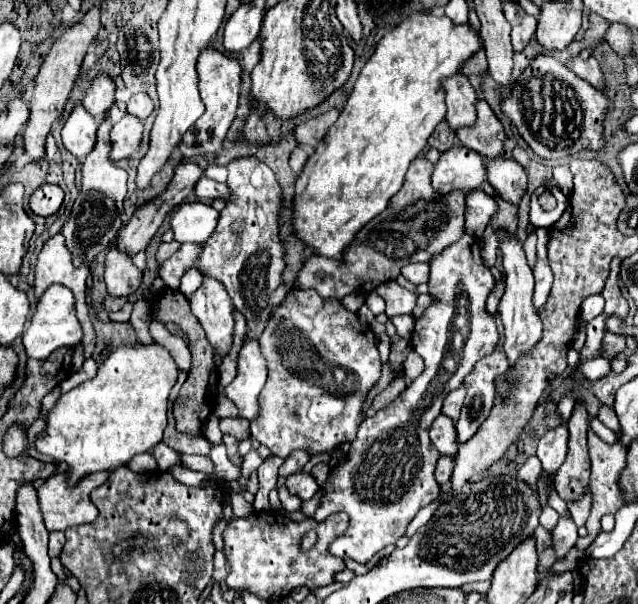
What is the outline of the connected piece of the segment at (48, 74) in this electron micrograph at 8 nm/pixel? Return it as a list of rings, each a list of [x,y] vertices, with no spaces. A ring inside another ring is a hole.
[[[91,9],[81,19],[81,23],[67,29],[55,41],[55,45],[51,47],[49,55],[45,57],[45,61],[43,61],[37,77],[35,77],[35,89],[33,89],[31,97],[29,97],[29,123],[27,123],[25,133],[23,133],[23,147],[25,147],[25,153],[29,155],[29,159],[33,163],[37,163],[37,161],[41,161],[45,157],[45,143],[47,143],[47,137],[51,133],[51,125],[61,115],[61,109],[65,107],[65,103],[69,99],[69,93],[71,93],[71,89],[75,85],[75,79],[77,79],[81,63],[83,63],[83,57],[87,55],[87,47],[89,47],[89,43],[93,39],[97,39],[99,27],[101,27],[99,9]]]

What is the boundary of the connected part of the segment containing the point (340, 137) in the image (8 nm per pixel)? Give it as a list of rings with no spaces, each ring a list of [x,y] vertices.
[[[425,9],[409,15],[379,41],[375,53],[361,69],[361,75],[339,119],[329,129],[325,141],[309,157],[303,173],[297,177],[293,227],[295,235],[305,245],[311,245],[315,253],[325,257],[341,259],[341,251],[351,243],[355,233],[377,217],[387,207],[389,199],[401,189],[411,161],[425,149],[429,135],[445,119],[443,79],[461,73],[465,61],[481,49],[483,39],[479,31],[469,25],[469,21],[457,25],[447,15],[435,17]]]

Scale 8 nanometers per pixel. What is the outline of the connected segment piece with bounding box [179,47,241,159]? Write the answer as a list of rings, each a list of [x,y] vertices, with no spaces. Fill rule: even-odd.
[[[209,47],[209,49],[205,49],[205,53],[201,53],[201,61],[197,63],[197,73],[199,73],[199,93],[205,103],[205,113],[185,133],[185,137],[179,143],[179,149],[185,159],[197,157],[197,155],[217,155],[221,151],[223,139],[235,119],[235,111],[237,111],[237,103],[239,103],[241,67],[235,57],[223,55],[223,53],[215,51],[213,47]]]

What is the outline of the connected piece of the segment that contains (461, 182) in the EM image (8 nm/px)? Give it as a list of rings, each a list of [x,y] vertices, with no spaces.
[[[455,145],[449,153],[441,153],[439,163],[433,171],[433,189],[437,193],[449,193],[453,189],[473,191],[481,189],[487,179],[487,163],[481,155]]]

